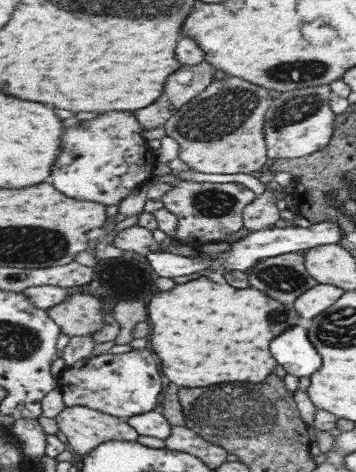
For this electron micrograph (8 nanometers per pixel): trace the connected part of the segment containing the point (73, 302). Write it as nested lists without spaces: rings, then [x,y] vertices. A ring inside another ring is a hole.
[[[71,291],[67,302],[49,308],[48,313],[56,319],[61,331],[68,337],[89,336],[99,332],[107,324],[103,303],[89,294]]]

